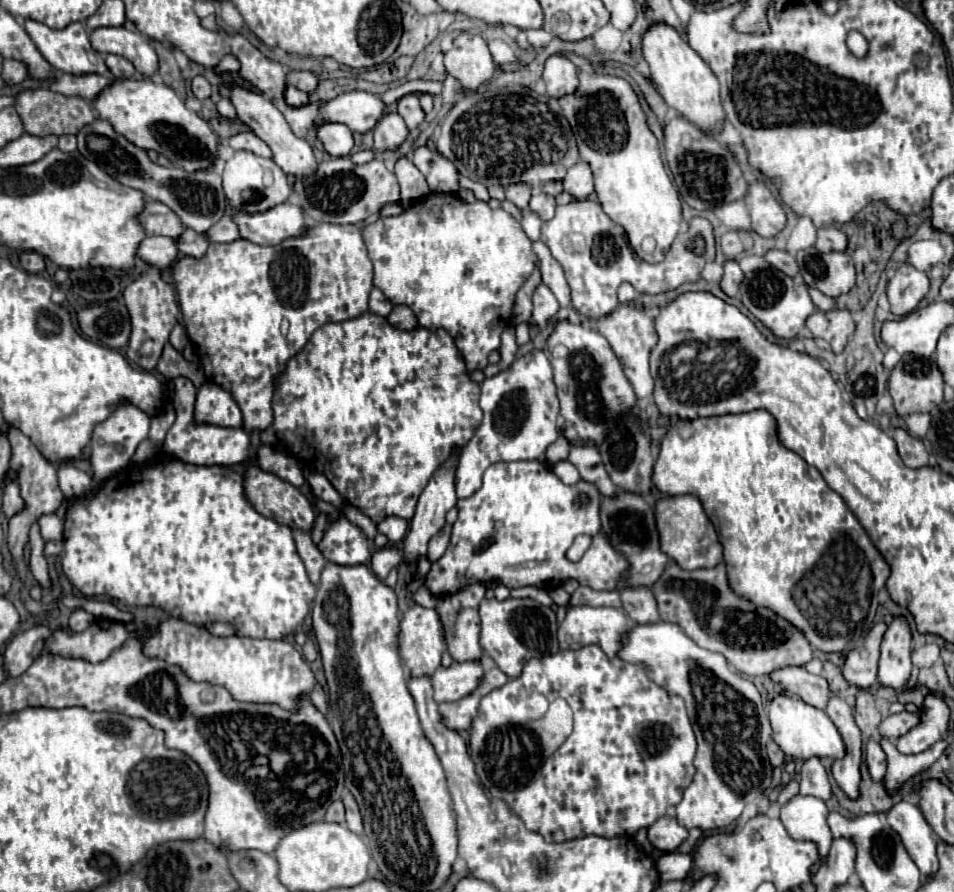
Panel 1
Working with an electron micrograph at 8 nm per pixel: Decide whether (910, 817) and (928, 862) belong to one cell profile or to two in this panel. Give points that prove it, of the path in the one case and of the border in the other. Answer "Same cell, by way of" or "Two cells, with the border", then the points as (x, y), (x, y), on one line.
Same cell, by way of (925, 853)

